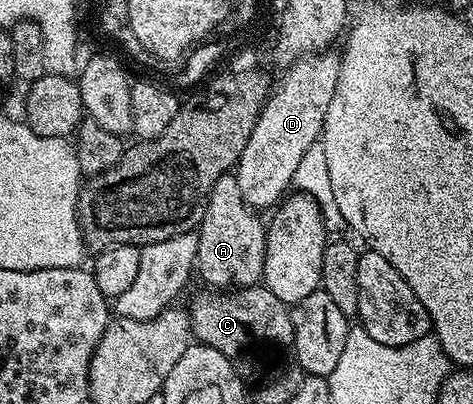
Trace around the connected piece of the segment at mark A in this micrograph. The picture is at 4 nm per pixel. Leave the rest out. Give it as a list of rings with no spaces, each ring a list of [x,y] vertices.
[[[227,173],[212,185],[206,212],[196,228],[198,237],[197,274],[210,289],[253,287],[261,280],[266,256],[267,224],[257,219],[255,212],[240,193],[238,176]]]

